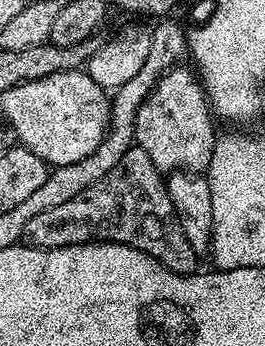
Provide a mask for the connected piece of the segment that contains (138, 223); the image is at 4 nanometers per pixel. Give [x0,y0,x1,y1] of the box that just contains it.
[23,145,197,274]

